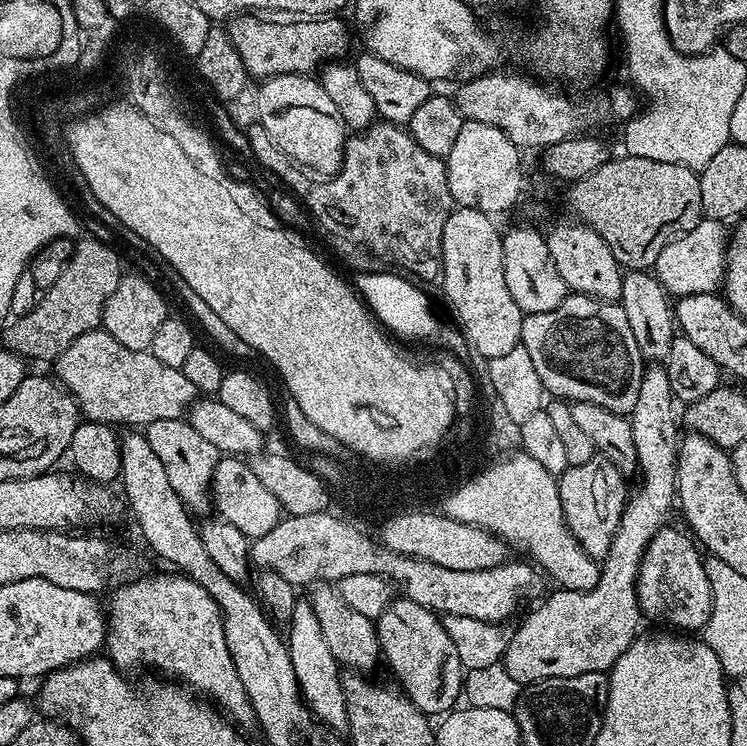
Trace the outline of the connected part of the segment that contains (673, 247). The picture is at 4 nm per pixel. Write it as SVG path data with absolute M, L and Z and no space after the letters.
M705 218L694 230L685 232L671 240L658 254L654 265L654 275L665 290L673 297L716 292L724 283L724 270L728 255L729 233L719 220Z

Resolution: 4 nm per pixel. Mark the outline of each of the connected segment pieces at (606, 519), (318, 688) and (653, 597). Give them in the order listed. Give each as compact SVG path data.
M599 454L593 456L590 462L569 466L558 477L566 522L574 538L578 538L582 550L586 550L586 554L590 554L597 562L603 561L608 555L624 513L624 505L628 503L630 488L624 485L624 480L625 473Z
M297 599L294 614L287 628L286 643L290 662L294 666L294 678L300 687L300 695L304 697L304 703L308 705L308 709L321 725L333 730L347 729L348 715L346 714L342 666L334 658L334 654L330 654L330 646L322 635L322 626L318 626L318 616L314 614L307 599Z
M672 527L660 528L644 552L636 575L638 602L647 619L649 616L652 620L669 624L672 627L669 629L696 634L707 626L712 613L710 578L704 569L705 557L700 556L697 541L687 531L679 532Z

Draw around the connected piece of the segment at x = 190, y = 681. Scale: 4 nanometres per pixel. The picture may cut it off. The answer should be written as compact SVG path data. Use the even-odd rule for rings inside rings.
M145 574L133 584L123 584L107 597L104 634L107 659L120 670L157 668L160 671L157 673L187 686L193 693L205 692L209 696L205 697L219 705L237 725L251 725L252 708L248 705L246 690L242 690L238 670L234 670L230 646L226 646L220 607L201 584L189 580L187 575L174 575Z

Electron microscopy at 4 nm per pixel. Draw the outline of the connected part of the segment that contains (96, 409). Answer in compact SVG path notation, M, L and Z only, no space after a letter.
M97 330L74 338L54 361L55 379L75 398L89 421L109 426L147 426L154 422L179 420L198 399L194 382L183 370L158 362L149 350L126 350L108 332Z

